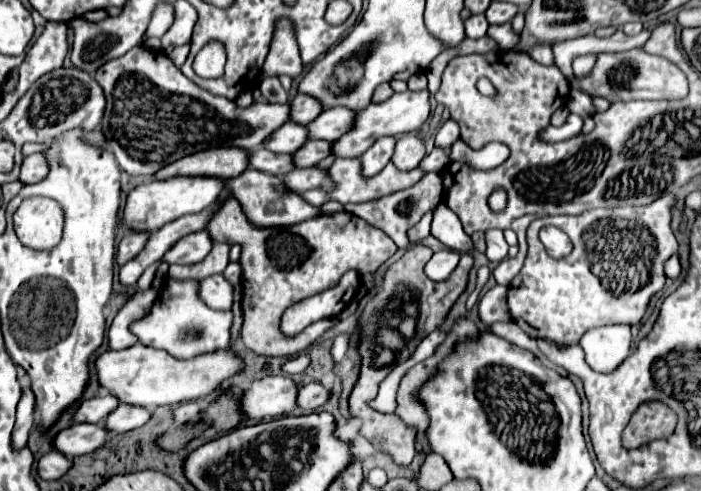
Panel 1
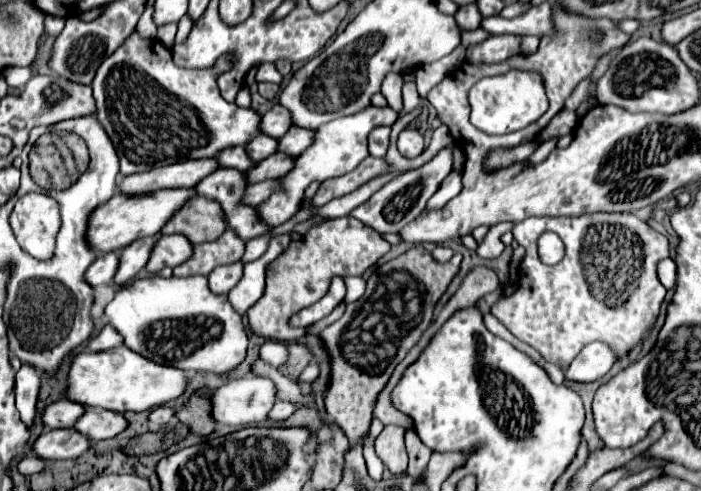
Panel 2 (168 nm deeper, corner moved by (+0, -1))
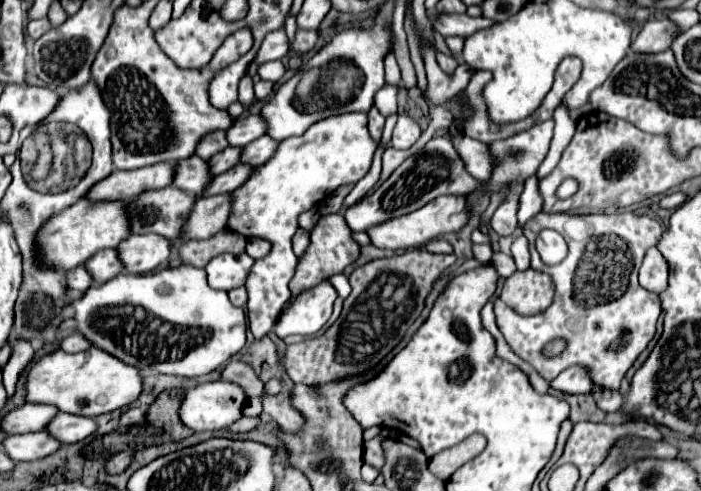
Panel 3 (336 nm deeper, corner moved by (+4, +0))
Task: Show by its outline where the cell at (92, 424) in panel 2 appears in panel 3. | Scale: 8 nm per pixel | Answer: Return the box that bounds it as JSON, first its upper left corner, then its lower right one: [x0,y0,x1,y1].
[48,413,98,443]

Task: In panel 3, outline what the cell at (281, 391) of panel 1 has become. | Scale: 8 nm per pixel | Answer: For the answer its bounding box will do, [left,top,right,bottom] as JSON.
[180,381,246,431]

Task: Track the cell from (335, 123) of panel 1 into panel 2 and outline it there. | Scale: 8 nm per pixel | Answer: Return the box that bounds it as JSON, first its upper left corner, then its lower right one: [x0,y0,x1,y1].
[278,126,314,158]

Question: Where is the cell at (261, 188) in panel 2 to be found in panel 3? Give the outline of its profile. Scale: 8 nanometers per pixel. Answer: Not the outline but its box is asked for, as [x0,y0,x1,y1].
[178,193,234,243]

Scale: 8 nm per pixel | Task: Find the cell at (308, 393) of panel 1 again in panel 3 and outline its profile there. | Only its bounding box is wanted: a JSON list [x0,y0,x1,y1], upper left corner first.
[228,415,264,431]

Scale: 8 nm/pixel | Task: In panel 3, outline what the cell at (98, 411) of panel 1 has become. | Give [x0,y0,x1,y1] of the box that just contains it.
[4,403,58,435]

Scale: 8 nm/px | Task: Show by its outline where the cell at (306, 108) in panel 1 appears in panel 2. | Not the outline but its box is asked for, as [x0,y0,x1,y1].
[260,104,290,138]

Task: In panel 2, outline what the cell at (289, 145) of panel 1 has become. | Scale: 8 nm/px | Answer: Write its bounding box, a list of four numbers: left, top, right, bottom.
[244,134,278,162]

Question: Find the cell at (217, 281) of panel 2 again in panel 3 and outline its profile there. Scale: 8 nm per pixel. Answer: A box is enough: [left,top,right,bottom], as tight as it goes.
[206,253,254,291]

